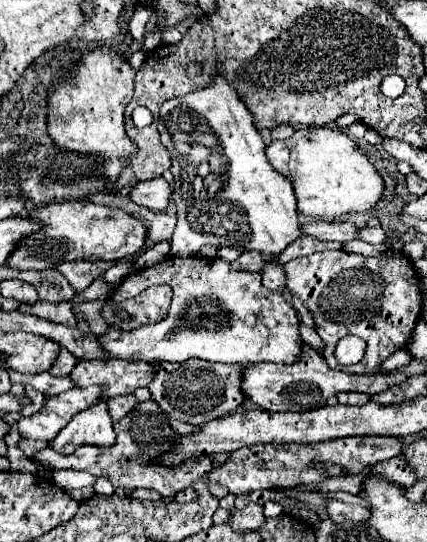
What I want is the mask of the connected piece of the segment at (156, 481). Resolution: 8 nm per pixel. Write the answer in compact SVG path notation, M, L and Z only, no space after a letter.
M142 402L138 404L124 420L116 422L116 432L118 432L118 442L112 446L90 446L84 444L80 450L74 450L72 454L60 454L48 444L46 448L38 450L32 456L32 462L36 464L48 464L52 468L70 468L70 470L82 470L90 472L94 476L108 478L114 488L150 488L160 492L164 498L172 500L176 492L184 490L184 482L188 480L204 480L206 472L209 472L213 466L213 460L210 457L204 457L200 460L188 459L182 462L180 466L160 466L152 464L152 458L160 456L166 452L166 448L172 444L176 432L168 424L168 416L158 408L156 402Z

